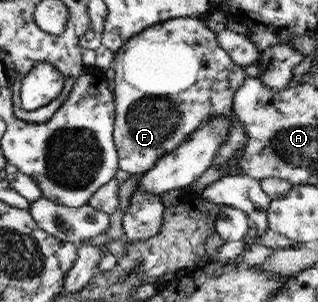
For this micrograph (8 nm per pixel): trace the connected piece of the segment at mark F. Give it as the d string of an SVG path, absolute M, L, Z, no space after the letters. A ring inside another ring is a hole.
M175 18L146 27L139 34L127 40L115 53L112 67L115 69L114 102L115 118L113 139L116 145L119 168L131 174L144 174L155 166L164 155L187 142L188 135L197 131L204 122L226 117L230 120L231 134L221 144L213 166L219 167L224 162L235 163L244 152L247 133L244 125L233 114L232 94L243 86L246 72L242 66L232 64L230 54L221 47L216 34L202 22L194 18Z

